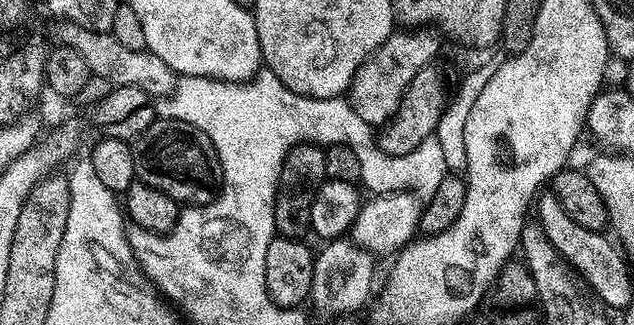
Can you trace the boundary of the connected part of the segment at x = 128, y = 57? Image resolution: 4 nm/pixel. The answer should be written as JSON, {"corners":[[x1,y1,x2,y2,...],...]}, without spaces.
{"corners":[[63,22,61,46,76,49,88,61,91,75,106,77,115,87,135,87,151,97,169,95,174,90,176,72,150,51,124,49,120,41,105,31,89,31,76,23]]}

